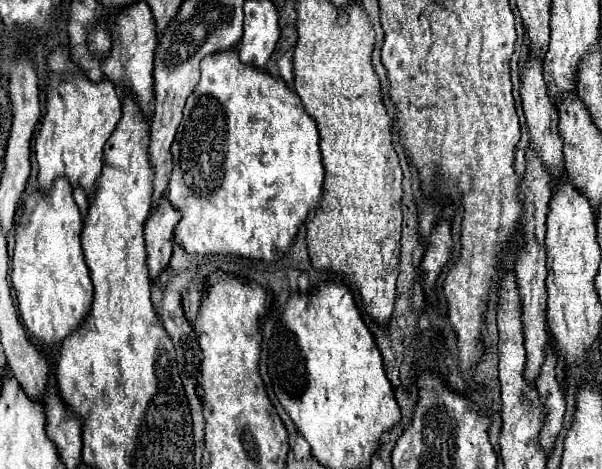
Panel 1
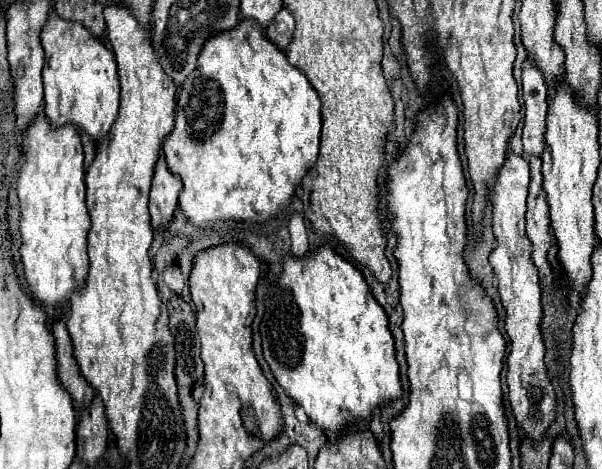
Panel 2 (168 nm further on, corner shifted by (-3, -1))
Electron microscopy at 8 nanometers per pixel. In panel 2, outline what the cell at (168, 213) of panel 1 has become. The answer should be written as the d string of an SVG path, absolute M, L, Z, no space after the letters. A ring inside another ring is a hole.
M163 154L157 160L155 174L153 174L153 184L151 184L151 194L149 194L149 212L151 212L151 224L153 226L165 226L173 218L175 206L179 202L181 194L181 180L175 176L163 158Z

